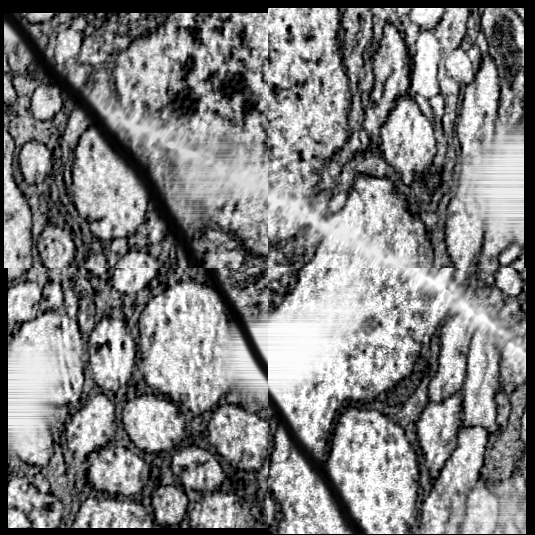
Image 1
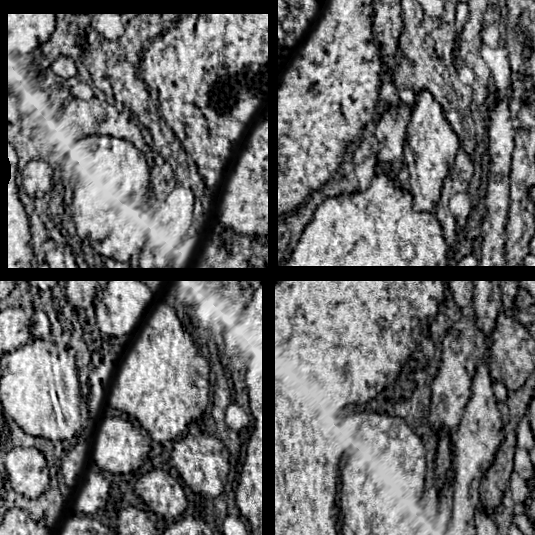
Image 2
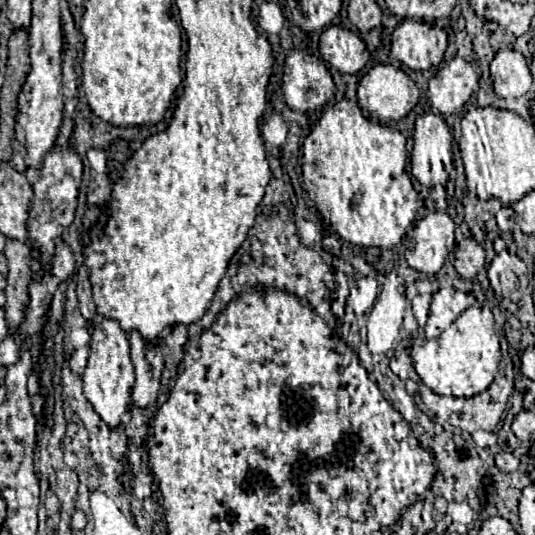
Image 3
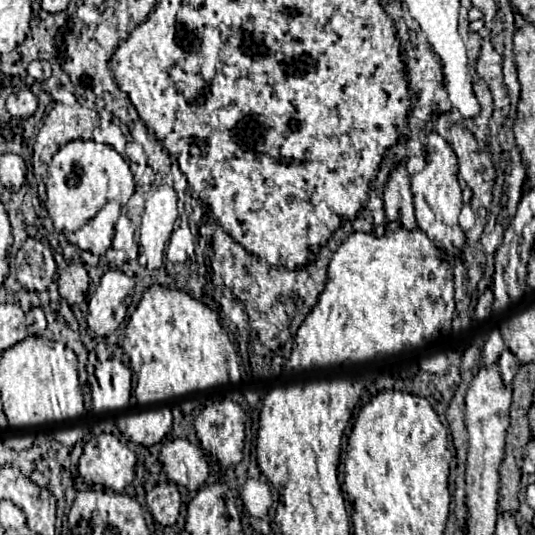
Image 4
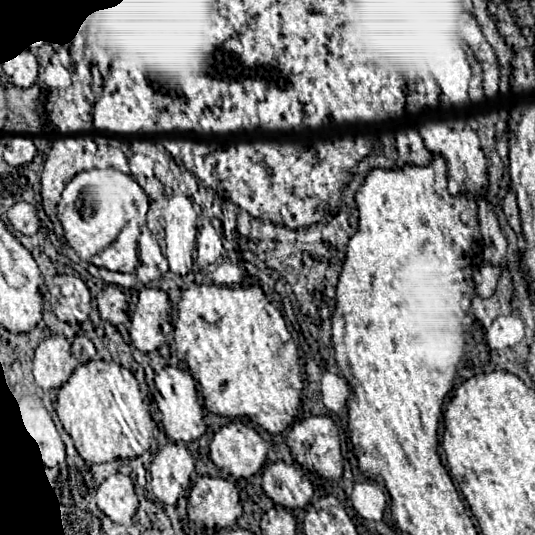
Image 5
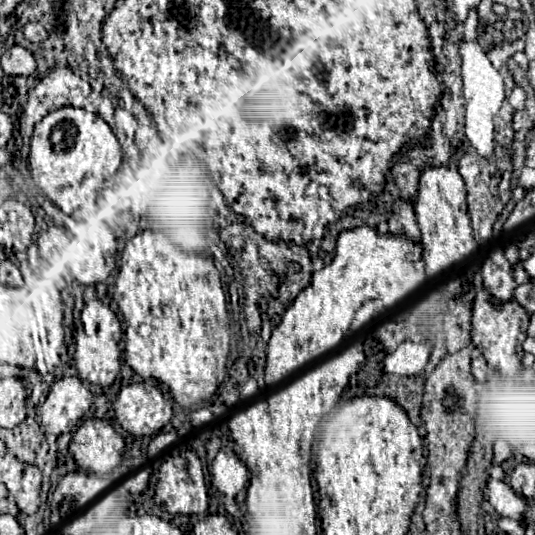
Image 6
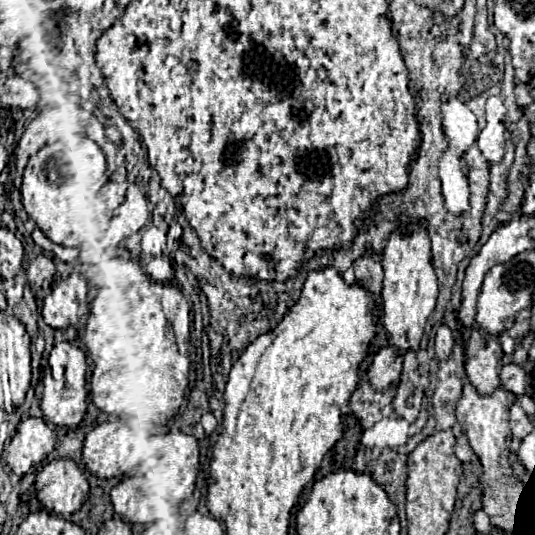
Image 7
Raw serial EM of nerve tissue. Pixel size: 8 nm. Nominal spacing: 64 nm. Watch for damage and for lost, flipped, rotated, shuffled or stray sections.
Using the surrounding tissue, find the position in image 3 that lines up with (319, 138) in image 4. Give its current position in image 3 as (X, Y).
(228, 409)

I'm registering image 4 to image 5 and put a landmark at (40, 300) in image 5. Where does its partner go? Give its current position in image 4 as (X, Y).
(5, 261)

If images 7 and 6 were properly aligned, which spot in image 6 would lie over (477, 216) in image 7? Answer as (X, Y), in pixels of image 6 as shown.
(509, 176)

